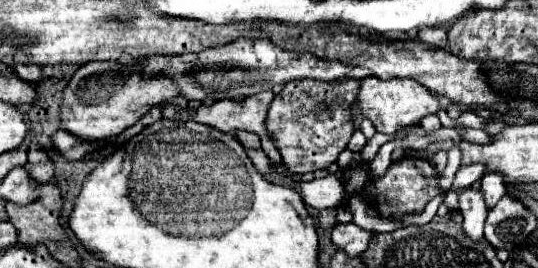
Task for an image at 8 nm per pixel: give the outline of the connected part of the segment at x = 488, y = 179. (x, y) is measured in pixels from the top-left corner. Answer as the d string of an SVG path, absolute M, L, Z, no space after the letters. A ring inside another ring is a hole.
M484 175L480 191L482 191L482 197L486 201L486 207L492 209L506 195L504 179L500 175Z

